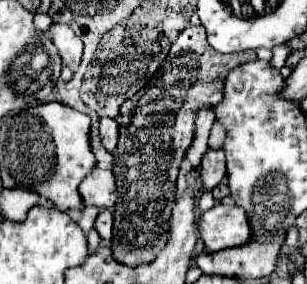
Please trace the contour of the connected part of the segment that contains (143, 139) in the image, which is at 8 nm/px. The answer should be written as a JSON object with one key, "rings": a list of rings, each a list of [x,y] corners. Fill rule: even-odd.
{"rings":[[[187,25],[177,41],[173,43],[167,59],[163,65],[155,71],[151,81],[137,91],[131,99],[127,99],[117,115],[119,123],[119,143],[117,149],[113,151],[113,175],[115,175],[115,185],[119,191],[117,205],[113,207],[113,259],[137,267],[153,261],[157,253],[165,247],[169,239],[169,217],[171,209],[175,205],[175,181],[179,173],[179,163],[189,149],[193,141],[193,131],[195,131],[195,115],[201,105],[215,105],[223,99],[223,75],[229,69],[235,69],[243,63],[255,61],[257,55],[255,51],[241,51],[241,53],[229,53],[221,55],[217,53],[205,37],[205,27],[203,25]]]}

